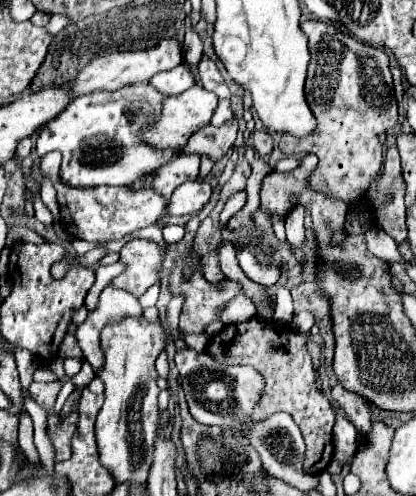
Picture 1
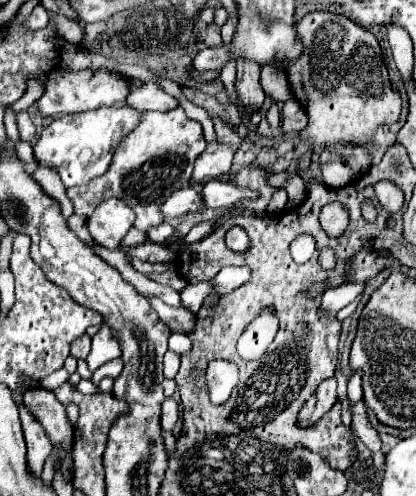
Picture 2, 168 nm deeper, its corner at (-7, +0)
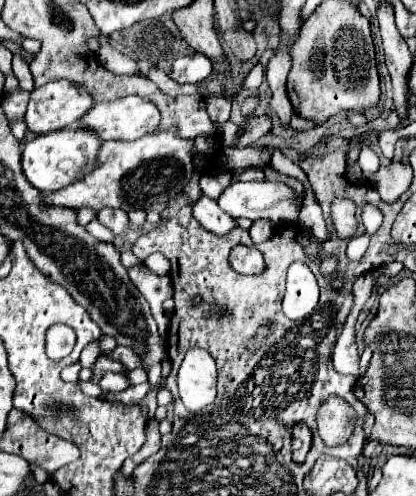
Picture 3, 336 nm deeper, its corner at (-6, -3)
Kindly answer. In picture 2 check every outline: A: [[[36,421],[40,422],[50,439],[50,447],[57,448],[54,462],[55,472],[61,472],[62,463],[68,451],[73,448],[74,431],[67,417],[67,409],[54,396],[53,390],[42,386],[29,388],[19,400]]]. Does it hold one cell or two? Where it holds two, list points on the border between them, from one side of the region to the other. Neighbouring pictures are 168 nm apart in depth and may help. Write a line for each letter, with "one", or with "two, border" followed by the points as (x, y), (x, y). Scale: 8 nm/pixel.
A: one

